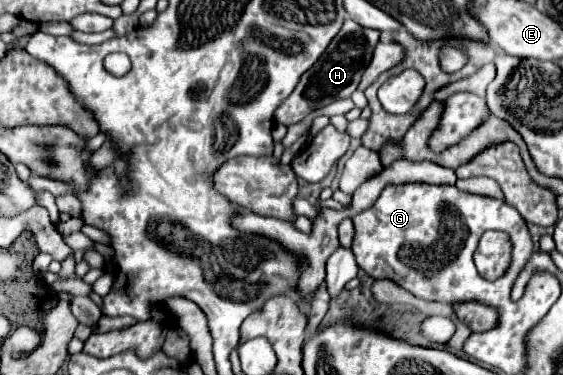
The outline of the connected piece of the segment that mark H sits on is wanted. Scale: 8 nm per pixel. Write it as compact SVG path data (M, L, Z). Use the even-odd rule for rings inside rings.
M347 18L343 28L339 30L339 34L333 38L333 44L329 44L329 48L321 54L317 64L313 64L313 68L309 68L301 76L293 94L277 108L275 120L279 124L291 126L291 124L297 124L307 114L311 114L313 110L317 110L321 106L327 106L327 104L331 104L335 100L341 100L341 98L349 98L357 90L357 86L361 82L361 76L363 76L365 68L369 66L369 60L375 52L379 36L381 36L381 32L363 28L357 22L353 22L351 18Z

